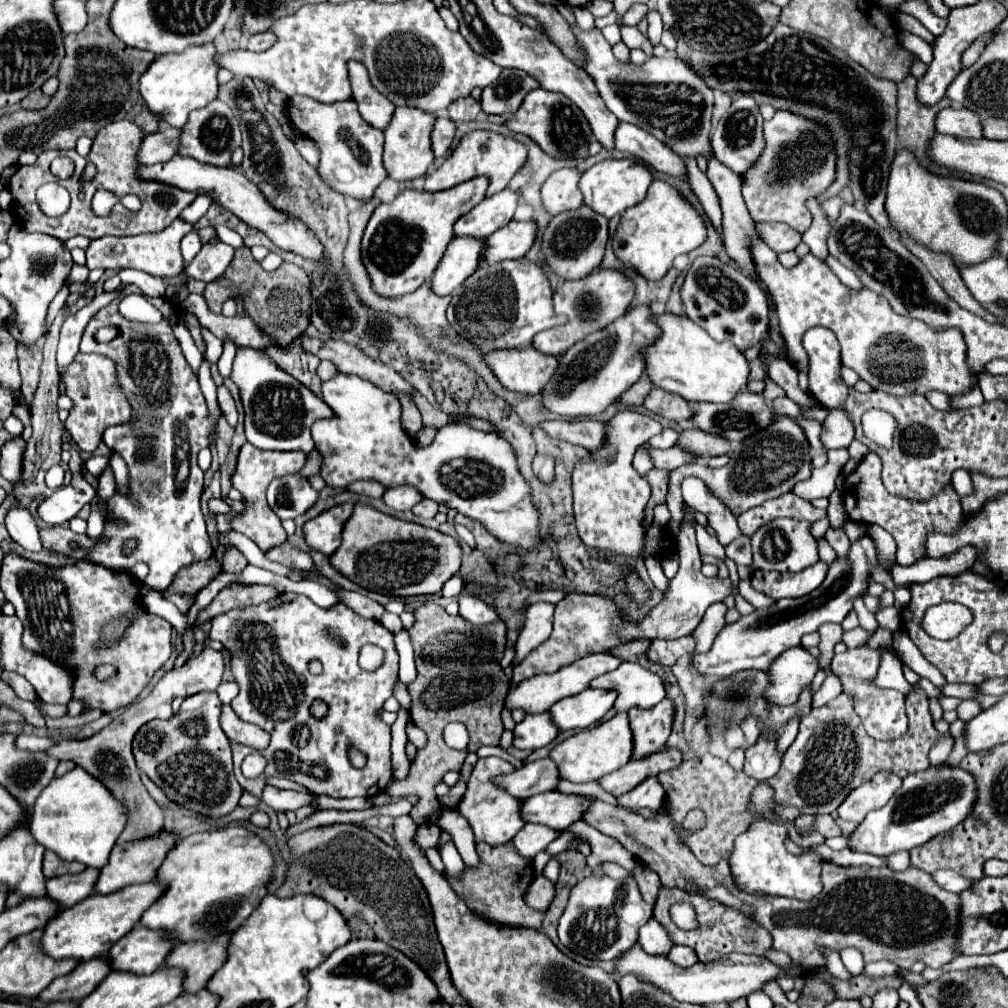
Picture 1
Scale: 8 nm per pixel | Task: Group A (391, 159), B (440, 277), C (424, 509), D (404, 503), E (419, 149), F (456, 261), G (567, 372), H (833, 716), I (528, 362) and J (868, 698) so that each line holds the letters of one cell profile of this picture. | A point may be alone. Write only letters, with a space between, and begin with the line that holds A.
A E
B F
C
D
G
H
I
J

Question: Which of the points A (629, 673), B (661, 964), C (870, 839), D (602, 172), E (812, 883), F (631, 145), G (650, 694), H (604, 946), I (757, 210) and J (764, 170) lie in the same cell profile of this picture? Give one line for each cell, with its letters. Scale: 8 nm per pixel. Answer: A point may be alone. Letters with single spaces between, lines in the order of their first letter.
A G
B
C
D
E
F
H
I J

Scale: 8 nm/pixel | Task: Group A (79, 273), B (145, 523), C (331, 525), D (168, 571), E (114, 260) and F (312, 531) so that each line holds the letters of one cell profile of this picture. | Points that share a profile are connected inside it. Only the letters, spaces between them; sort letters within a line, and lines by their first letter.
A
B D
C F
E

